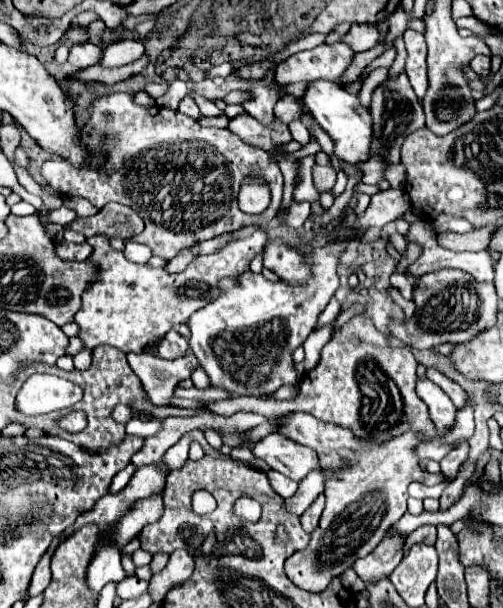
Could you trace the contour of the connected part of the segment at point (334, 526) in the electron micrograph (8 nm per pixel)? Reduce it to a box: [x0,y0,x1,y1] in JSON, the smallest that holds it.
[279,412,446,592]

